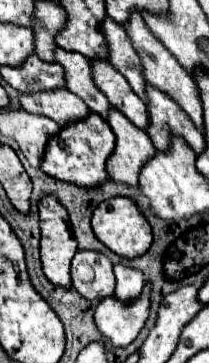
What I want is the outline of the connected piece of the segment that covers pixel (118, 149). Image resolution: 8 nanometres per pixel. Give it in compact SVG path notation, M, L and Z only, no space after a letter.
M111 106L107 116L109 126L115 132L115 150L107 160L107 174L115 182L123 182L127 186L137 186L139 170L143 168L145 160L155 154L155 146L151 144L145 130L137 128L123 112Z

